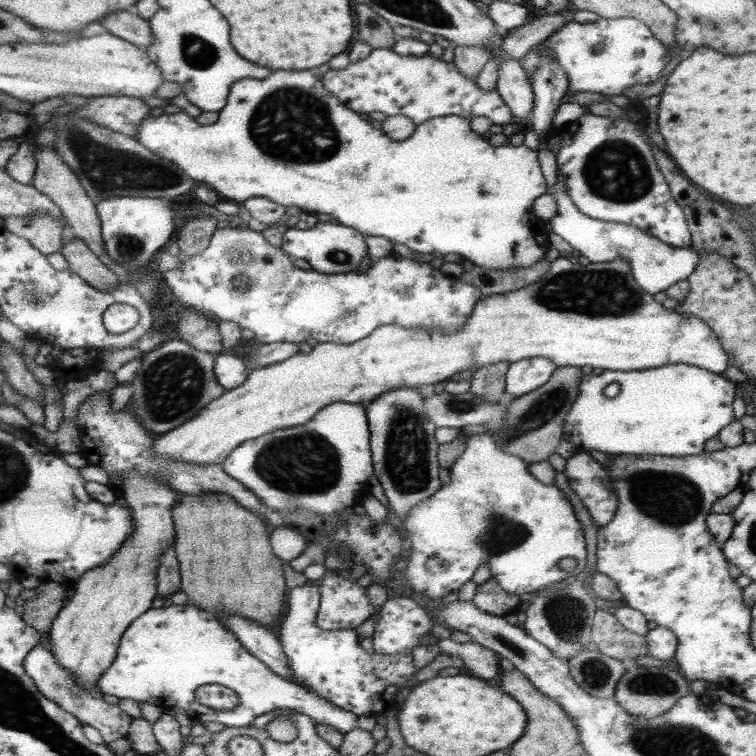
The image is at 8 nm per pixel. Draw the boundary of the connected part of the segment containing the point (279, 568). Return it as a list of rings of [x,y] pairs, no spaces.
[[[226,493],[183,495],[174,507],[174,520],[175,545],[182,560],[182,590],[190,595],[191,603],[198,602],[198,606],[216,613],[219,618],[238,613],[270,629],[276,626],[282,618],[284,594],[289,584],[284,576],[284,559],[274,554],[273,541],[270,542],[272,530],[266,520]]]

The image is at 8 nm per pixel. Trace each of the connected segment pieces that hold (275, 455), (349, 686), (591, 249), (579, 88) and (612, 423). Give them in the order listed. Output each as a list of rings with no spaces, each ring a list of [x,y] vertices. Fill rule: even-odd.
[[[334,403],[324,407],[306,426],[286,428],[246,441],[223,464],[226,472],[246,484],[264,504],[280,514],[292,512],[298,518],[300,510],[304,510],[314,515],[334,516],[359,503],[370,478],[376,474],[372,434],[367,404]]]
[[[304,585],[297,586],[290,591],[290,603],[288,603],[288,613],[282,619],[282,629],[278,632],[282,647],[287,658],[289,666],[293,671],[293,683],[306,687],[319,696],[335,702],[338,706],[354,712],[359,716],[380,716],[393,705],[396,701],[396,695],[400,690],[409,688],[414,690],[418,682],[414,682],[416,674],[420,672],[413,653],[400,653],[397,656],[388,656],[383,654],[370,654],[362,646],[362,637],[358,638],[356,629],[338,629],[326,630],[316,624],[318,610],[320,610],[320,586]]]
[[[557,171],[556,184],[550,186],[549,193],[558,205],[556,216],[550,220],[552,233],[562,237],[574,248],[574,254],[580,252],[590,262],[610,262],[624,258],[630,264],[634,280],[644,291],[653,295],[662,292],[680,280],[687,280],[696,269],[699,256],[692,248],[675,248],[649,236],[634,225],[596,220],[580,212],[569,196],[567,183],[561,172]]]
[[[630,17],[602,18],[591,23],[568,20],[542,43],[552,60],[568,78],[566,94],[599,92],[602,95],[623,95],[626,88],[636,84],[652,84],[660,78],[670,62],[664,43],[642,22]]]
[[[678,363],[672,365],[664,365],[656,368],[648,368],[648,370],[630,370],[630,372],[602,372],[598,376],[594,374],[586,374],[582,376],[580,380],[580,390],[578,390],[578,398],[576,402],[572,404],[570,412],[564,420],[564,434],[562,434],[561,440],[566,440],[571,442],[575,446],[575,450],[587,451],[587,449],[594,449],[605,454],[662,454],[662,456],[692,456],[701,454],[705,448],[704,443],[714,436],[718,436],[718,433],[726,425],[730,424],[735,420],[732,411],[732,402],[735,400],[735,385],[730,379],[727,379],[724,375],[716,374],[715,372],[710,372],[705,368],[700,368],[694,365]],[[612,382],[617,382],[620,384],[620,392],[618,396],[614,398],[608,398],[604,396],[604,388]]]

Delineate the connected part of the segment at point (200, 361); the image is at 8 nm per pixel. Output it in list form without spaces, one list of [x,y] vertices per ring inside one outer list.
[[[173,339],[146,353],[141,360],[141,368],[131,382],[134,392],[130,407],[138,415],[138,420],[154,433],[164,434],[196,418],[206,406],[228,391],[218,378],[217,360],[218,355],[204,352],[182,339]]]

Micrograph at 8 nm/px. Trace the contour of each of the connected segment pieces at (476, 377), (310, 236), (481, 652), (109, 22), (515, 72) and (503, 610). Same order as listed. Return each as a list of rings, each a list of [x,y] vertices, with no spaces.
[[[510,362],[496,363],[474,371],[471,391],[488,401],[500,402],[504,392],[507,392],[507,375]]]
[[[320,222],[316,228],[309,230],[298,230],[292,227],[284,237],[283,246],[292,256],[307,260],[312,268],[328,274],[352,272],[366,267],[369,262],[368,242],[366,235],[356,228],[343,225],[338,222],[328,224]]]
[[[441,639],[439,646],[441,652],[461,657],[468,667],[468,674],[496,680],[502,675],[501,654],[479,642],[472,640],[469,643],[458,643],[453,639]]]
[[[118,10],[102,18],[101,24],[110,33],[141,45],[143,48],[149,48],[156,42],[152,23],[140,14],[134,15],[126,10]]]
[[[506,60],[500,74],[498,91],[510,105],[510,112],[514,112],[516,121],[526,123],[534,108],[533,83],[518,60]]]
[[[492,576],[486,584],[478,586],[474,602],[482,610],[486,610],[494,616],[514,615],[518,608],[518,595],[504,590],[502,584],[496,580],[496,576]]]

